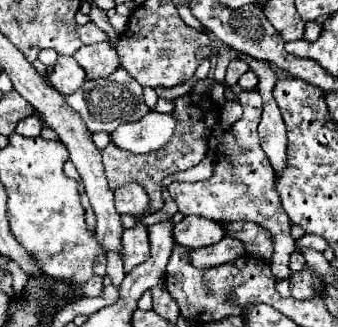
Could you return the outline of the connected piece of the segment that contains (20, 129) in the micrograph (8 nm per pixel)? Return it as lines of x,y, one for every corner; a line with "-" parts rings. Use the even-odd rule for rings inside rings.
30,115
30,117
22,119
16,127
16,133
24,135
24,137
36,137
36,135
40,135
40,131
42,131
42,121
38,115

